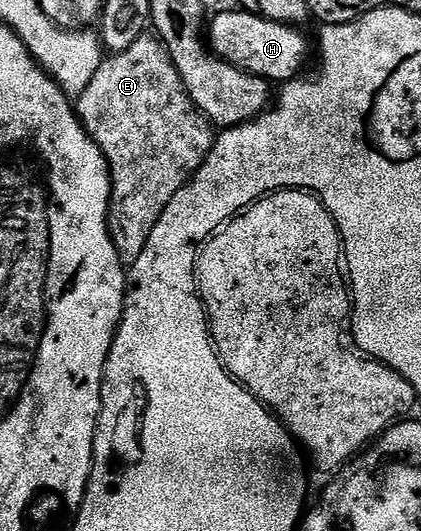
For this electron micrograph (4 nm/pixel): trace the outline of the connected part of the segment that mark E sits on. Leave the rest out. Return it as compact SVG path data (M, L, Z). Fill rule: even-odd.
M147 34L127 50L103 59L85 94L77 97L77 115L107 160L111 171L107 225L124 265L133 265L173 194L203 165L216 133L189 98L167 49Z

